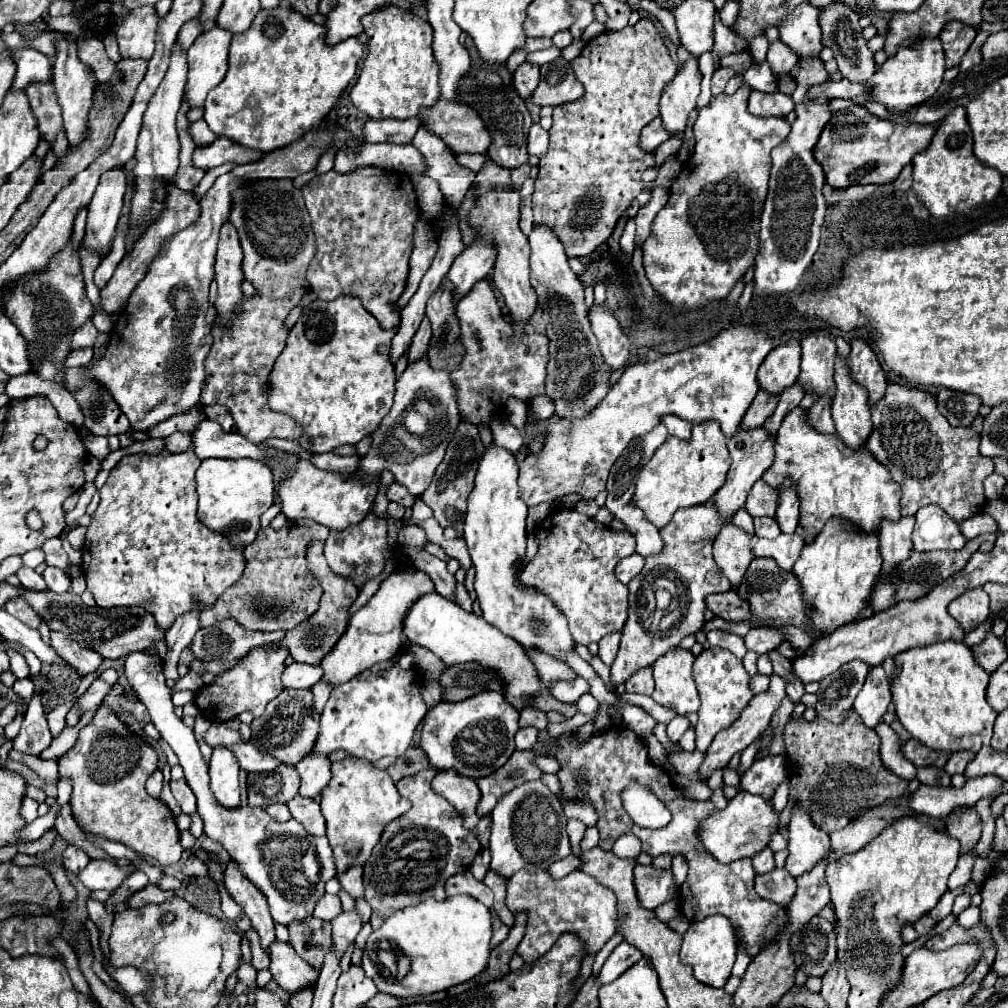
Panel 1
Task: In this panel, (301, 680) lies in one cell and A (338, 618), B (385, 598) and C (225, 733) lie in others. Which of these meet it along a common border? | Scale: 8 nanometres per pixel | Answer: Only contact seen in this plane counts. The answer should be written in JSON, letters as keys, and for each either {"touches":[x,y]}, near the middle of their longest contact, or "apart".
{"A":{"touches":[307,663]},"B":{"touches":[322,671]},"C":"apart"}

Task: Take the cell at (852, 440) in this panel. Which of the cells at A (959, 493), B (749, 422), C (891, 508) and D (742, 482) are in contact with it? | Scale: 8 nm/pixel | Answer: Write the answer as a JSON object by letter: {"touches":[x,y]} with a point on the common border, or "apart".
{"A":{"touches":[872,426]},"B":"apart","C":{"touches":[847,445]},"D":"apart"}

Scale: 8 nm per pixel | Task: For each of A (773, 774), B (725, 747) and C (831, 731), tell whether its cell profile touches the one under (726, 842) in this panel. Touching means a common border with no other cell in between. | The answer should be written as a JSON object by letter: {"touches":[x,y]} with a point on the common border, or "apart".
{"A":{"touches":[755,794]},"B":"apart","C":{"touches":[778,822]}}

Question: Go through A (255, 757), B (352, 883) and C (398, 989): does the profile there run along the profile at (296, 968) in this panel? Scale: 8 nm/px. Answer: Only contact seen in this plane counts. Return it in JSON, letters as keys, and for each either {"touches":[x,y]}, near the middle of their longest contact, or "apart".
{"A":"apart","B":"apart","C":"apart"}

